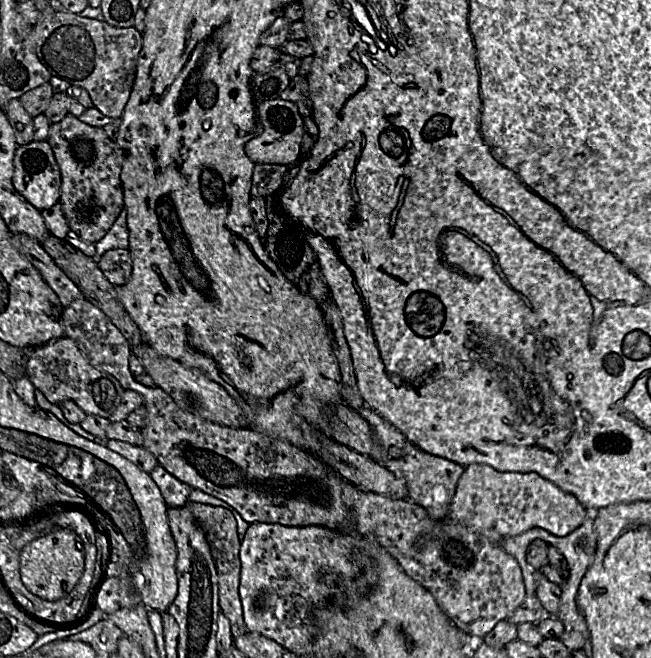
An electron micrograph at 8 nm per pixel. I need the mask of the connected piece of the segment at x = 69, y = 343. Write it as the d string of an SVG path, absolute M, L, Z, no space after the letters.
M66 336L51 340L30 352L27 378L49 402L59 404L64 400L72 400L87 415L97 415L106 419L119 406L124 391L115 377L93 367L82 355L75 342Z

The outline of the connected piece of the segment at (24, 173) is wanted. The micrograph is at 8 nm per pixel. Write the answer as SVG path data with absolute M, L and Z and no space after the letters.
M47 140L31 141L18 146L14 155L14 188L39 211L50 208L60 200L61 173L53 150Z

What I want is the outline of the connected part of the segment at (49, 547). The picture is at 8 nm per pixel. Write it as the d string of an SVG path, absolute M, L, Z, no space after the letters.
M58 529L27 544L20 553L19 571L26 589L46 601L65 598L84 570L85 555L80 538L72 530Z

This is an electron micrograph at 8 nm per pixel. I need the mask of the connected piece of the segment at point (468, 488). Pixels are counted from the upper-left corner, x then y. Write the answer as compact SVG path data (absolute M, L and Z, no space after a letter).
M470 464L464 467L446 518L441 520L459 524L501 545L503 539L517 536L533 527L543 528L559 537L566 536L584 522L588 513L590 511L574 495L535 472L501 472L486 464Z

